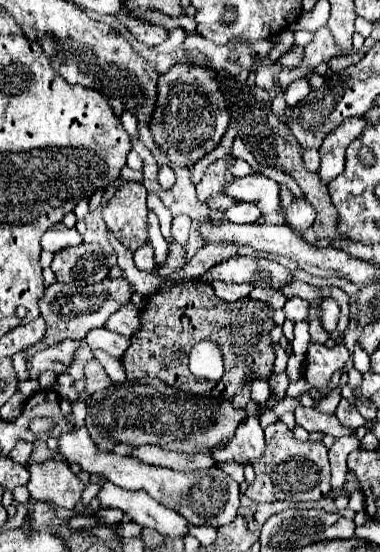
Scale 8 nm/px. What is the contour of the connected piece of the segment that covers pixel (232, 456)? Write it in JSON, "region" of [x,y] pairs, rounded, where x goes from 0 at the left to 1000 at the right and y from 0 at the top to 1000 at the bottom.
{"region":[[[645,755],[639,766],[629,766],[608,803],[597,810],[561,817],[555,826],[566,837],[587,839],[666,839],[676,835],[697,817],[697,792],[692,774],[682,770],[676,755]]]}

